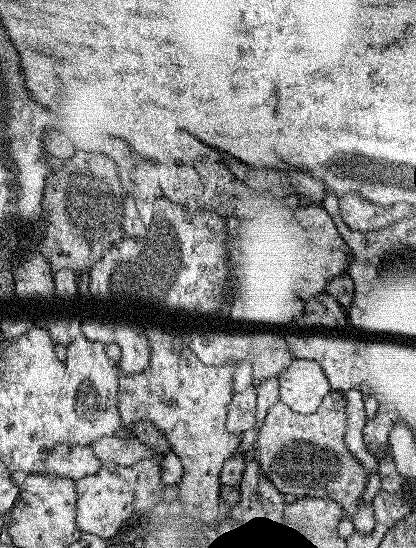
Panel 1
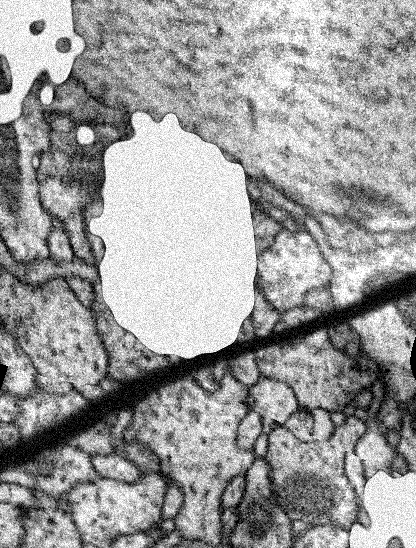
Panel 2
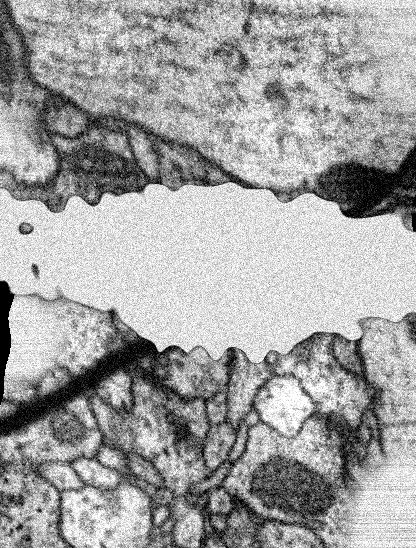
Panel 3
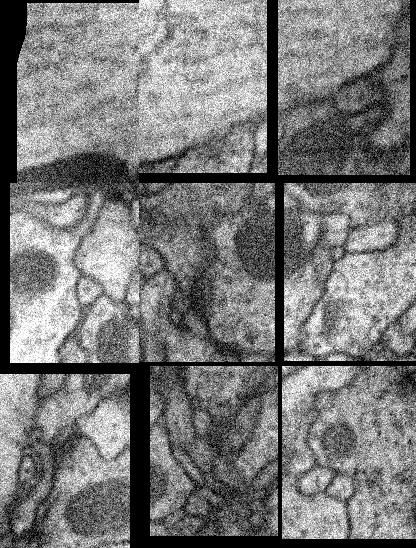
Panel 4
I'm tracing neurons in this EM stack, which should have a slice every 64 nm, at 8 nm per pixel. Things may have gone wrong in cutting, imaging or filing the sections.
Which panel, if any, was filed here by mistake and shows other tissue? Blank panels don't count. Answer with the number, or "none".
none

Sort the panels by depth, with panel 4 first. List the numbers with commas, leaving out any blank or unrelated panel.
4, 3, 1, 2

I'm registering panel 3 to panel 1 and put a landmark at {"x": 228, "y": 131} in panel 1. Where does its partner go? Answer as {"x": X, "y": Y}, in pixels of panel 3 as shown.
{"x": 232, "y": 150}

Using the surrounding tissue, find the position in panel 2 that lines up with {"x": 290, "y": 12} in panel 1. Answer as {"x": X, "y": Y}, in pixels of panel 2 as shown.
{"x": 269, "y": 20}

